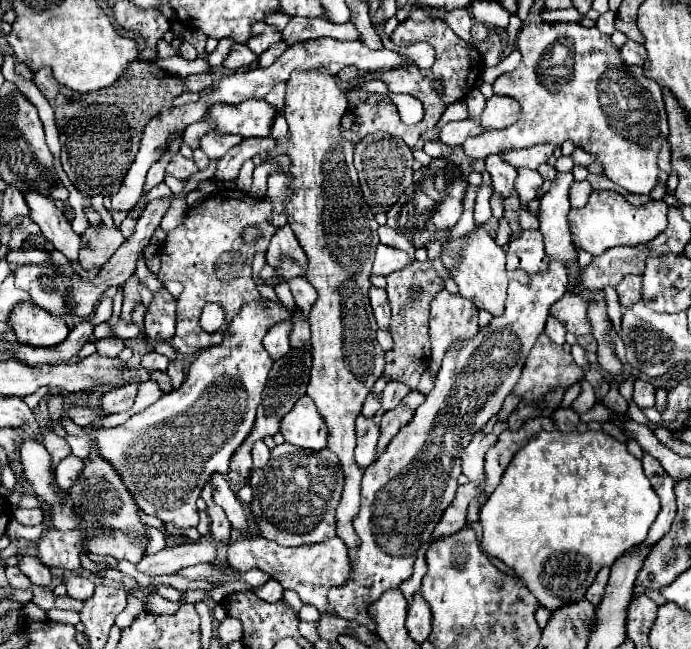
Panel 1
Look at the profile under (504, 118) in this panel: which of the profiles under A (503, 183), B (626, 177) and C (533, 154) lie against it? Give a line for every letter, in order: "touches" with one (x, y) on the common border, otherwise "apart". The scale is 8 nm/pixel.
A: apart
B: touches (515, 120)
C: apart

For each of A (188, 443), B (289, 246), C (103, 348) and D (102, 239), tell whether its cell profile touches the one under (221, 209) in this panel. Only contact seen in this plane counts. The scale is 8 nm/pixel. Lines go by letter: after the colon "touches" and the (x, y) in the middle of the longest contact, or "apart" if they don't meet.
A: touches (227, 326)
B: touches (269, 240)
C: apart
D: apart

